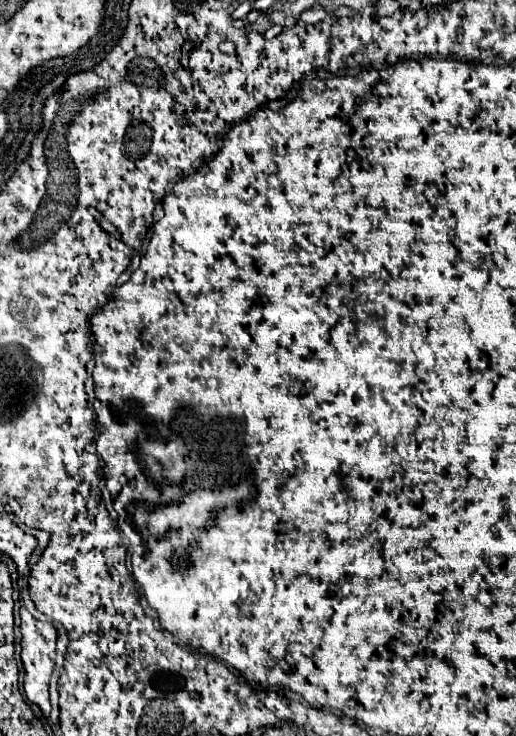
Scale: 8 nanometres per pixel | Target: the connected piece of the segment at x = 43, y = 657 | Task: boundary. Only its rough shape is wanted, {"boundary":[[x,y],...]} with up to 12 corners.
{"boundary":[[24,606],[24,692],[50,720],[58,630]]}

